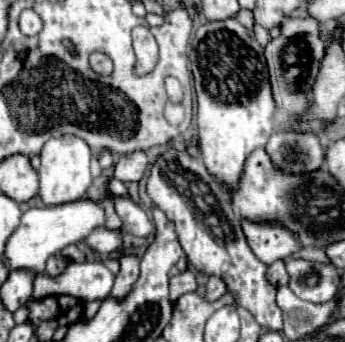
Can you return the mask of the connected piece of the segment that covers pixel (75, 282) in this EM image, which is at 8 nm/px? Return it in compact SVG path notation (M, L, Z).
M69 263L59 277L37 275L35 299L47 295L71 295L83 303L109 297L113 287L113 273L103 263Z

